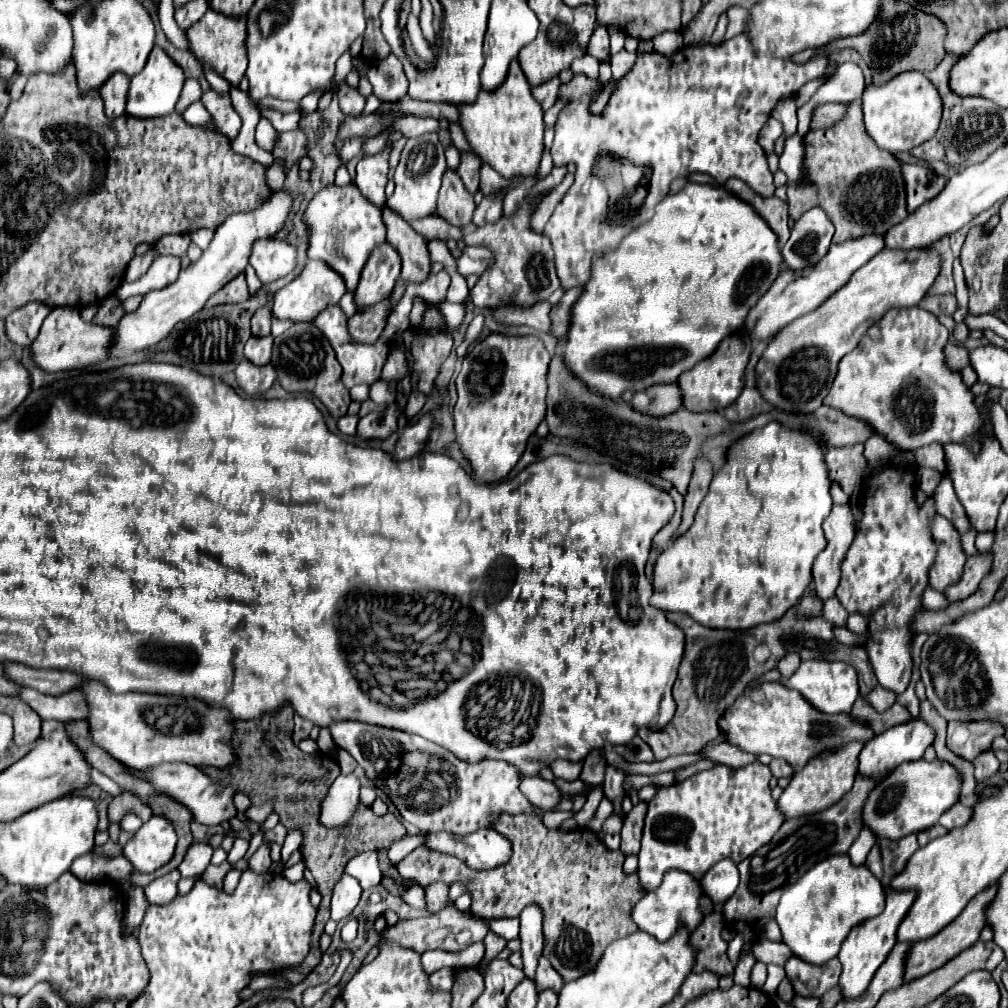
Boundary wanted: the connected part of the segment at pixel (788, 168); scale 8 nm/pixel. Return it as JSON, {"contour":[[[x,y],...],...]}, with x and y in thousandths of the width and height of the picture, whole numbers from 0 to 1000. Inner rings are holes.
{"contour":[[[792,133],[779,139],[776,153],[773,155],[773,168],[782,175],[782,183],[790,185],[796,177],[798,158],[797,136]]]}

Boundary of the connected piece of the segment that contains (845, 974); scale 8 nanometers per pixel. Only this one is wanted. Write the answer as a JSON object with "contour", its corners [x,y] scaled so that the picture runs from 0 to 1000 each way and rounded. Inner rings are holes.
{"contour":[[[879,881],[879,901],[873,909],[863,911],[851,919],[847,919],[843,923],[843,927],[839,929],[839,933],[835,935],[831,952],[835,956],[835,966],[833,966],[833,986],[835,992],[849,992],[853,990],[861,976],[865,974],[867,964],[871,962],[871,958],[879,952],[879,948],[883,946],[883,942],[889,937],[889,923],[897,911],[897,907],[901,905],[901,901],[905,899],[905,895],[909,893],[909,885],[885,885],[883,881]]]}

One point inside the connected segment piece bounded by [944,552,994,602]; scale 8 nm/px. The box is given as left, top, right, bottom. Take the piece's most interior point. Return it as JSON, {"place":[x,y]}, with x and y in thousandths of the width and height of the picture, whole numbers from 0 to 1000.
{"place":[970,562]}

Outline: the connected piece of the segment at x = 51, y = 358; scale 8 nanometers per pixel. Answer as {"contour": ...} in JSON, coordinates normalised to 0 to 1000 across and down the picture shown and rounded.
{"contour":[[[54,306],[44,317],[40,331],[28,343],[36,363],[48,371],[65,369],[73,365],[87,365],[107,357],[107,345],[111,341],[111,325],[99,325],[97,321],[83,319],[75,306]]]}

